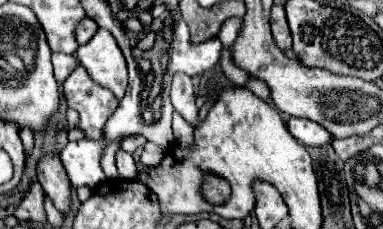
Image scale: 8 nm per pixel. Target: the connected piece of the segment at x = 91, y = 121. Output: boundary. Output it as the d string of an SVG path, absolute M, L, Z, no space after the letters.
M82 64L66 78L62 86L66 104L80 114L76 128L80 128L88 140L102 140L104 124L116 110L118 98L108 88L94 84Z

